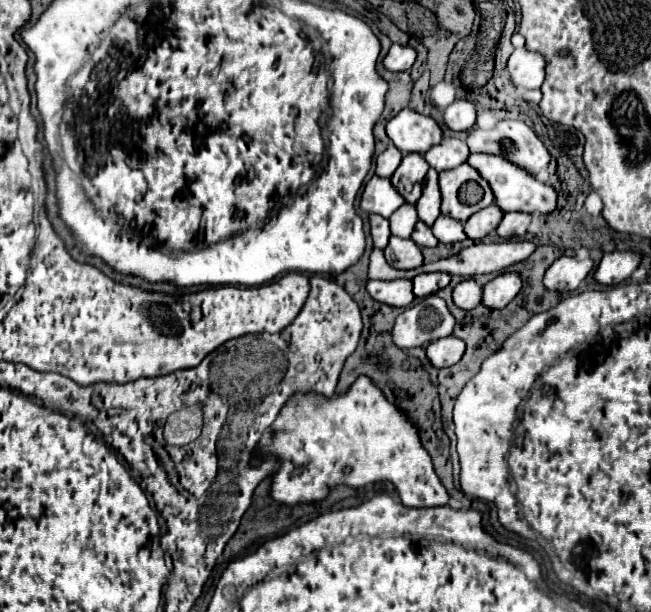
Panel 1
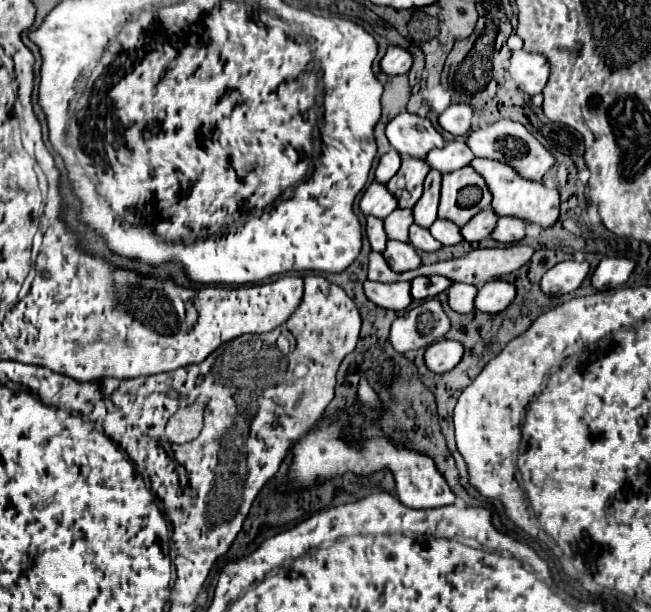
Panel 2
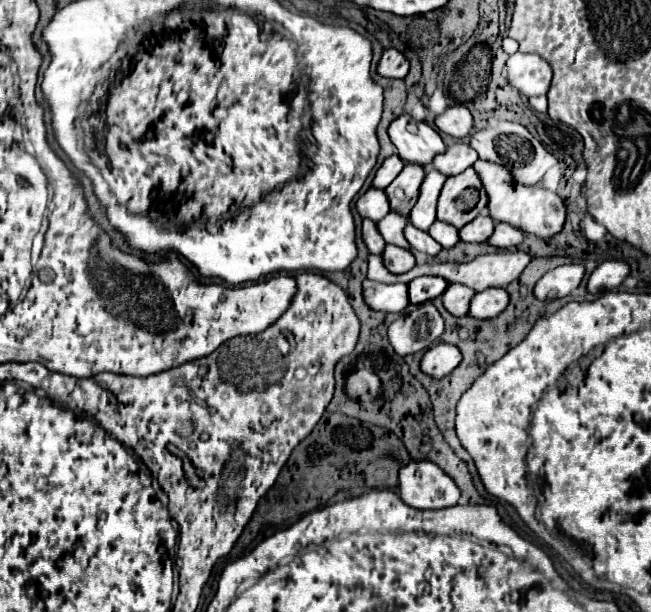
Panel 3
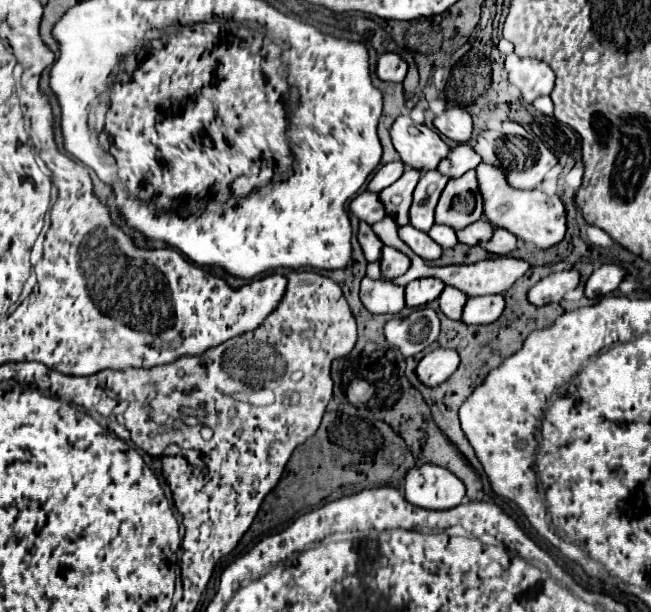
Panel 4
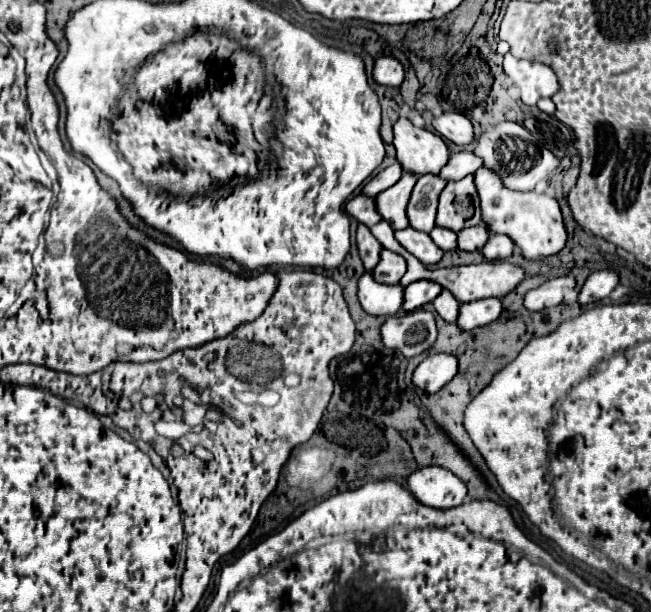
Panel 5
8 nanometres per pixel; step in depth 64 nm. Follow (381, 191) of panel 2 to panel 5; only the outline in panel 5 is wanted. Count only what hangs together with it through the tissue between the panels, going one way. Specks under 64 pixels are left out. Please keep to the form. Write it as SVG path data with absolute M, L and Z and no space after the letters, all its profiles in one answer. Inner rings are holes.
M358 194L356 198L352 198L348 204L346 204L346 212L352 214L358 222L366 224L368 228L372 228L374 224L378 224L382 220L378 208L376 208L376 202L374 198L370 196L364 196L364 194Z

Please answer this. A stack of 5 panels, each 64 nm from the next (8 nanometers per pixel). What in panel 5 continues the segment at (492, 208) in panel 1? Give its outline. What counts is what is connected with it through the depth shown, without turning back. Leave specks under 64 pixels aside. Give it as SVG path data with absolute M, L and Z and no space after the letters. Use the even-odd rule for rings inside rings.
M472 226L472 228L464 228L458 232L458 248L462 250L482 250L482 246L486 244L490 232L486 226Z

